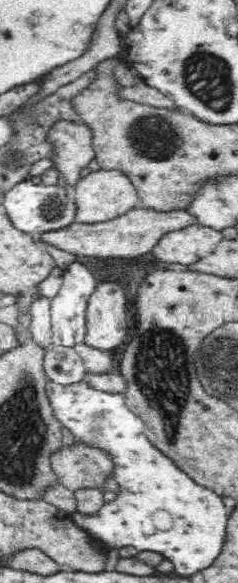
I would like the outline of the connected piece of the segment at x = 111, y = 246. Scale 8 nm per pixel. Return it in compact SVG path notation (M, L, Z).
M142 206L128 210L105 222L73 223L67 228L47 232L39 236L45 242L77 256L95 256L95 258L123 257L135 258L150 252L150 248L169 231L181 230L194 224L193 218L180 209L157 211Z

